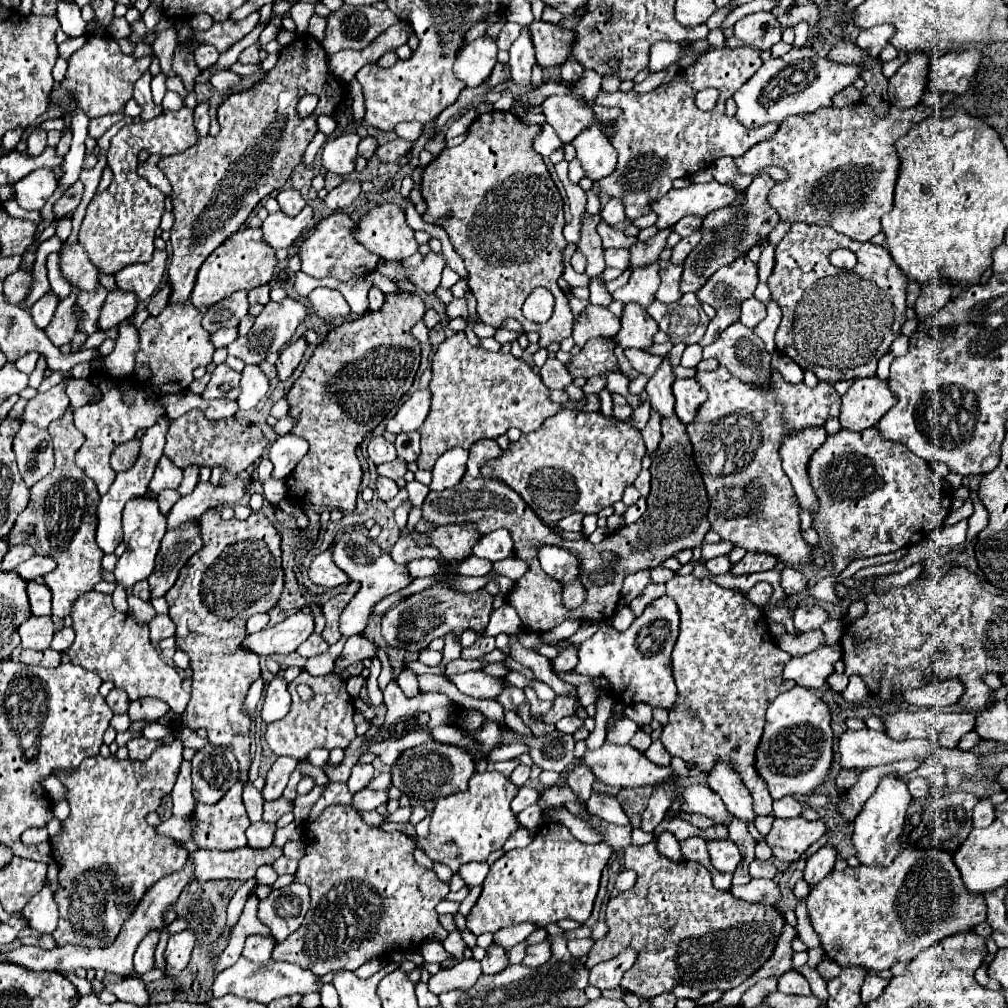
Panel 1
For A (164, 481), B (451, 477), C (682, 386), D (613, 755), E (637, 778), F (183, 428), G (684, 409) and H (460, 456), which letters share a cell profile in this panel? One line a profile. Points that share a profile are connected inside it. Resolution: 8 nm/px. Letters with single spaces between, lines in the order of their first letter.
A
B H
C G
D E
F

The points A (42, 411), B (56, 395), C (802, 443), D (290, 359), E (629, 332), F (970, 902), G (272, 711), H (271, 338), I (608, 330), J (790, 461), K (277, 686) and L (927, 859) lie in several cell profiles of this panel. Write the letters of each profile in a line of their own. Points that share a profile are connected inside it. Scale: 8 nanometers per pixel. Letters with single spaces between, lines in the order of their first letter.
A B
C J
D
E
F L
G K
H
I

